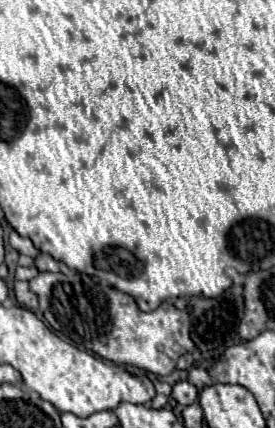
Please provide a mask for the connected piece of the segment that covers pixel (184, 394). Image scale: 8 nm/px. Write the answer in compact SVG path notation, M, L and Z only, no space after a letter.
M180 381L180 383L176 383L174 385L174 389L172 389L172 397L180 403L180 405L192 405L192 403L196 403L198 401L198 389L194 387L194 385L190 385L188 381Z

